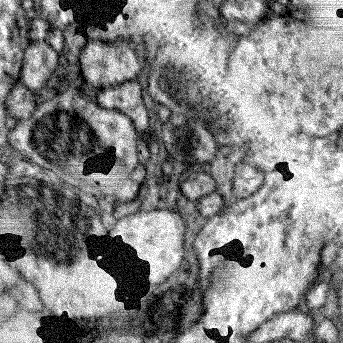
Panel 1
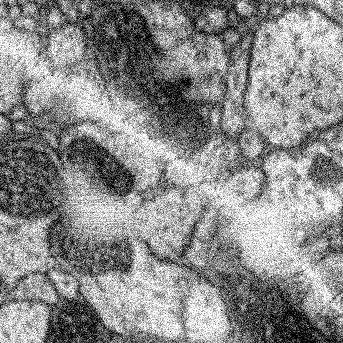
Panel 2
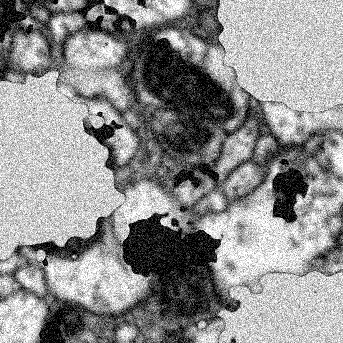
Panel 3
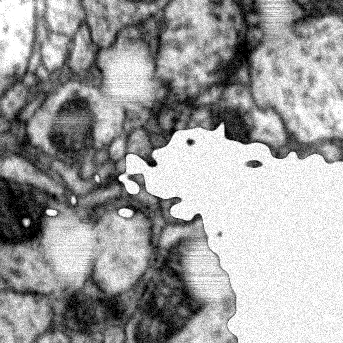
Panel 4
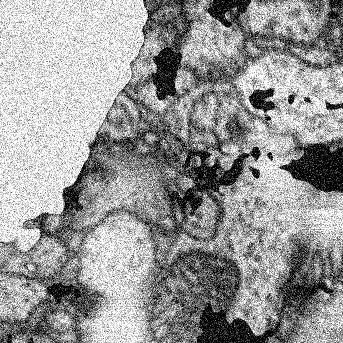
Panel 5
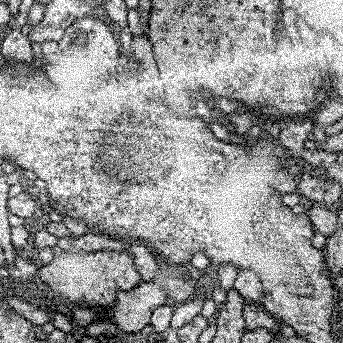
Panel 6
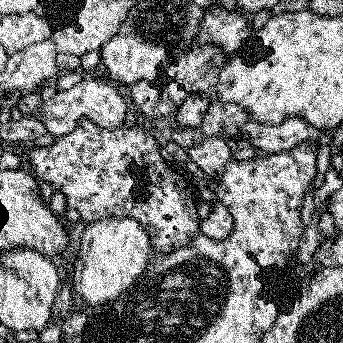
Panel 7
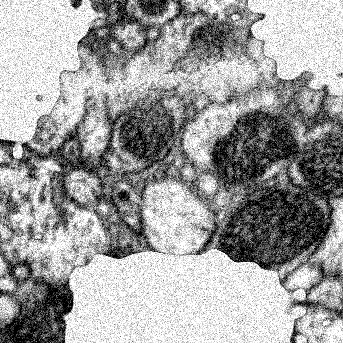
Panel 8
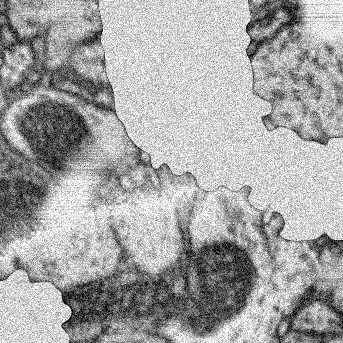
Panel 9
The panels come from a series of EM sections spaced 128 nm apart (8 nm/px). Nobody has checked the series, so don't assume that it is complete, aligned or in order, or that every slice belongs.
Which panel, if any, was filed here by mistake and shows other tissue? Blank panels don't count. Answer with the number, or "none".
6

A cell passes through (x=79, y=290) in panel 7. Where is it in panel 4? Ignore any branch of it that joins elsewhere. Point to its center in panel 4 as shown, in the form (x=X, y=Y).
(x=118, y=247)

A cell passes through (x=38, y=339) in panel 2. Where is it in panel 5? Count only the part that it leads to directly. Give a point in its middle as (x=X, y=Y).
(x=5, y=294)

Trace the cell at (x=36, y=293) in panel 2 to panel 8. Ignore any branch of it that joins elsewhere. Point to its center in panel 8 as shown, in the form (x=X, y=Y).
(x=329, y=292)

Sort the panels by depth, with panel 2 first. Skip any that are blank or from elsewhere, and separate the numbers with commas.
2, 8, 3, 1, 9, 4, 5, 7

